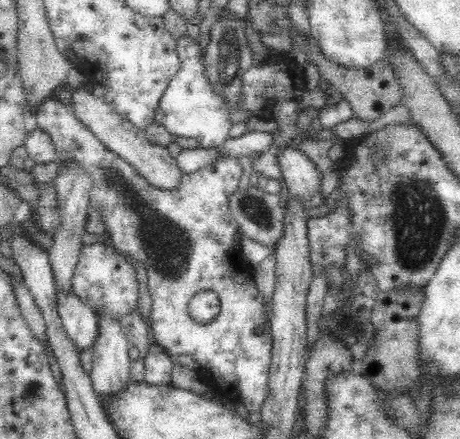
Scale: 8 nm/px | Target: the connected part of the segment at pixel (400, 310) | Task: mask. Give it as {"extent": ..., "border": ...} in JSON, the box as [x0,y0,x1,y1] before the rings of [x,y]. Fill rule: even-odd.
{"extent":[358,289,425,391],"border":[[[395,289],[376,294],[376,304],[369,318],[375,330],[374,340],[366,356],[358,364],[358,369],[378,391],[411,391],[415,389],[419,370],[418,352],[418,315],[423,307],[425,296],[423,289]]]}

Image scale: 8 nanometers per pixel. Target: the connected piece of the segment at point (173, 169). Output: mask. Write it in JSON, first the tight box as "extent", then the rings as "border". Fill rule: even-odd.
{"extent":[68,89,182,190],"border":[[[73,89],[71,105],[68,106],[72,107],[74,115],[104,143],[104,146],[128,161],[140,173],[140,176],[152,183],[154,187],[170,190],[178,186],[182,171],[176,159],[168,152],[168,147],[148,141],[144,135],[144,129],[132,125],[128,119],[116,114],[103,97],[84,89]]]}

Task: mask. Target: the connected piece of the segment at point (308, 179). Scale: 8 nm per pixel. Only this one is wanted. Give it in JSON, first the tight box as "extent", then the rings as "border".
{"extent":[277,145,321,201],"border":[[[293,145],[280,147],[277,154],[282,183],[288,188],[290,196],[300,201],[308,201],[314,194],[321,194],[320,172],[308,155]]]}

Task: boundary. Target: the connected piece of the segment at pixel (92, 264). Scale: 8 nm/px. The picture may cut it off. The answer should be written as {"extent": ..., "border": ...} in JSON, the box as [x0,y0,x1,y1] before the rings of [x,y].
{"extent":[72,244,139,320],"border":[[[106,244],[83,245],[74,270],[72,292],[97,315],[120,320],[138,308],[139,283],[133,266],[114,248]]]}

